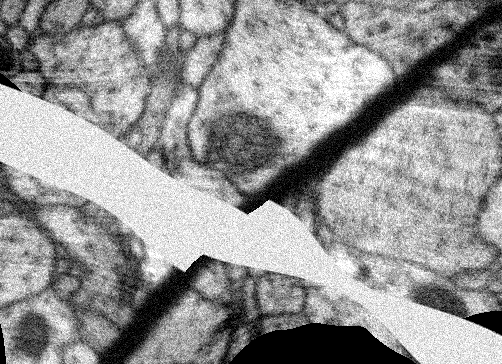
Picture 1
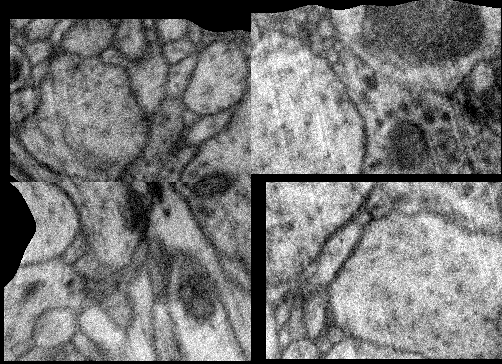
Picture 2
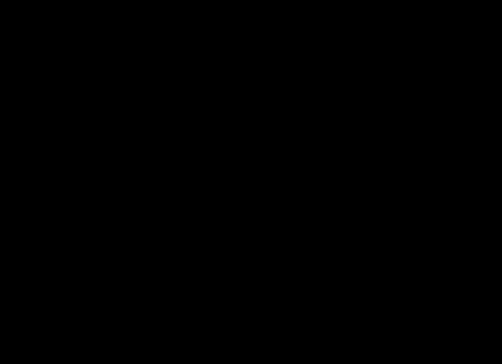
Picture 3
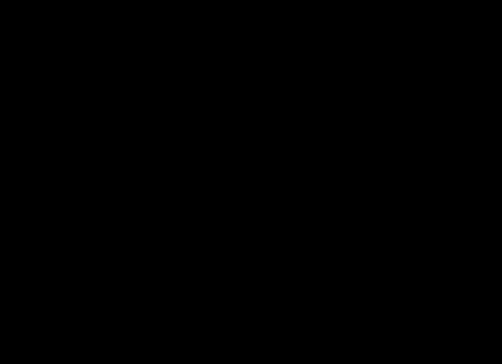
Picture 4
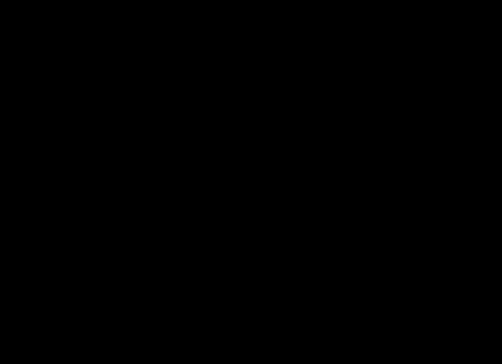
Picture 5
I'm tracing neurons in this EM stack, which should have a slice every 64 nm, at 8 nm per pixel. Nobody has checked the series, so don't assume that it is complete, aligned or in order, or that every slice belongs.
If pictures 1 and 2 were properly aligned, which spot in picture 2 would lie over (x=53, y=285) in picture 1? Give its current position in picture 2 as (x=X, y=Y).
(x=69, y=247)

